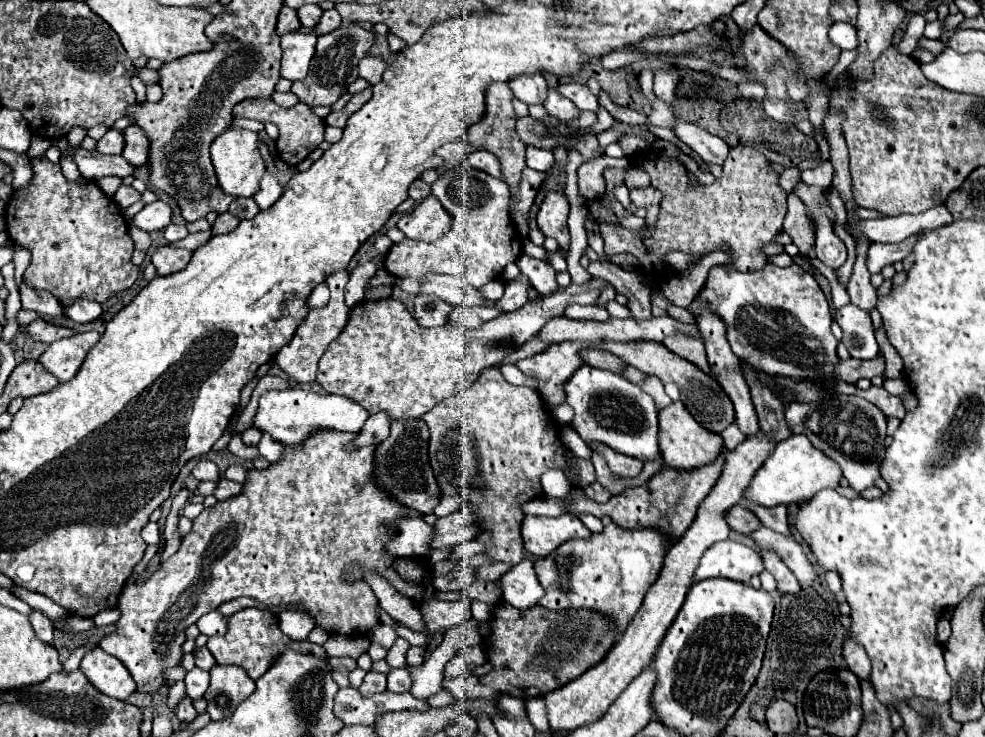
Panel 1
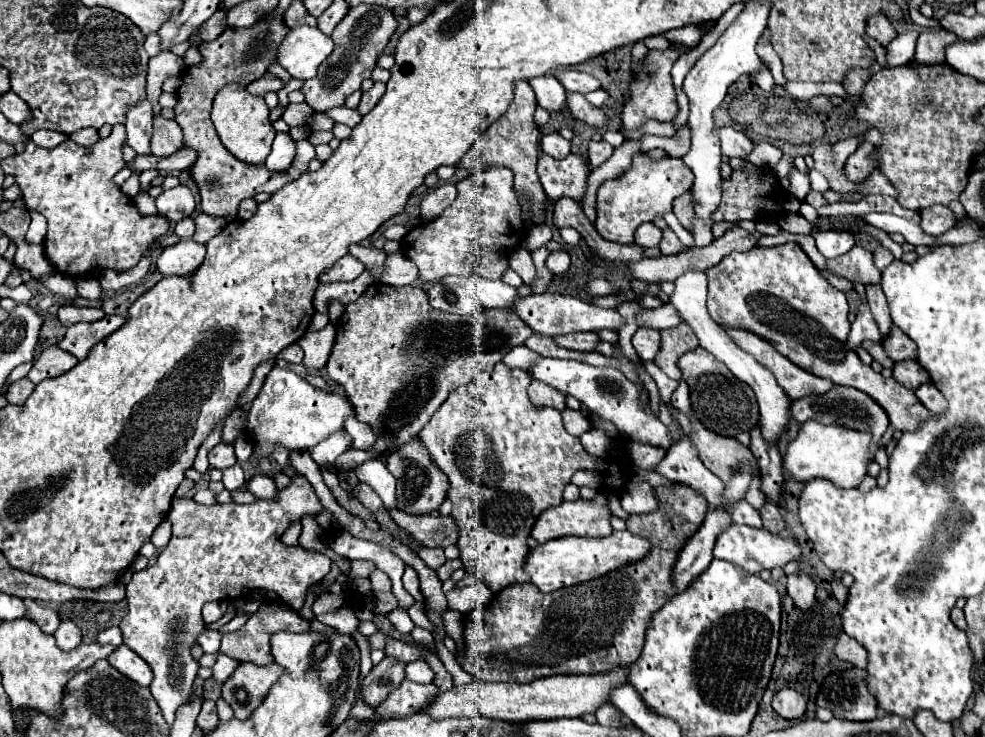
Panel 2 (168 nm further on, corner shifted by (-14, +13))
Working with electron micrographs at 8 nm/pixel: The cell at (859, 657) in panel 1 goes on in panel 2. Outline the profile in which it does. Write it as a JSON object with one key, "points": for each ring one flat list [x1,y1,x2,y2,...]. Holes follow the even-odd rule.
{"points":[[845,633,837,635,837,643,833,647,833,653,837,659,847,661,853,667,859,667,859,669,867,667,867,651,863,651,863,647,859,647,859,643,855,643,855,639,847,637]]}

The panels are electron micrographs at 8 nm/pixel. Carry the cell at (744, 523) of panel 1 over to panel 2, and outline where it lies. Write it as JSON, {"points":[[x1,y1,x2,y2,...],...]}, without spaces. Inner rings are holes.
{"points":[[767,501,765,507,759,511,759,515,761,515,761,519,763,519,763,527,765,527,769,533,779,535,779,531,783,531,785,521,783,521,783,515,781,515,781,511,779,511,779,507,777,507,775,503]]}

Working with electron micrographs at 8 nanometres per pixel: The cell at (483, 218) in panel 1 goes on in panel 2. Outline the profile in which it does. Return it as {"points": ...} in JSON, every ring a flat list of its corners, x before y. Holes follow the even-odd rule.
{"points":[[491,167,483,173,475,173,457,183,457,191,457,199,439,215,439,219,417,225,401,241,401,251,415,261,423,281,473,273,477,257,469,257,469,253,479,245,497,247,507,253,507,249,513,249,521,241,521,209,513,191,513,173,507,167]]}

